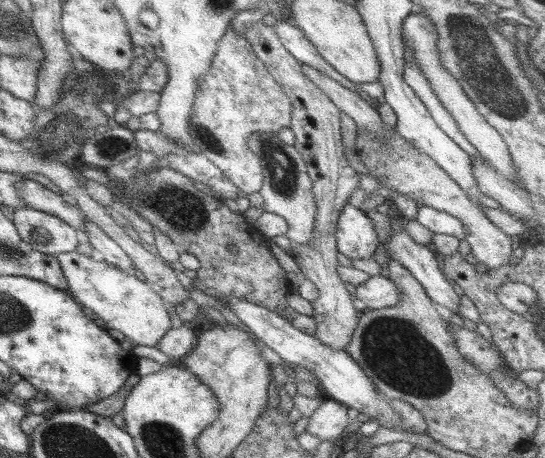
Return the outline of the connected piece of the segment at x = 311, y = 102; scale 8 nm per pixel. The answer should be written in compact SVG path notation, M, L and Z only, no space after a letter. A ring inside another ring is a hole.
M262 20L255 21L249 25L245 30L244 39L251 45L253 54L267 67L269 75L281 85L281 91L289 97L292 105L291 124L289 129L295 135L294 148L301 154L303 161L306 163L307 173L312 181L312 199L315 201L315 220L313 220L313 238L311 242L305 244L297 244L291 247L294 260L296 261L301 273L305 278L309 279L315 284L318 291L317 299L312 304L314 309L313 318L315 318L315 338L329 346L333 350L345 350L347 342L351 340L351 334L355 333L357 322L362 311L354 307L352 300L355 298L345 288L345 283L339 273L337 273L338 249L336 247L335 228L337 228L337 218L343 210L343 206L349 202L353 193L360 188L360 175L355 169L351 168L347 159L345 158L344 146L341 142L340 131L340 111L337 106L309 79L303 72L302 64L292 57L283 47L282 43L277 37L276 31L273 27L266 25Z

